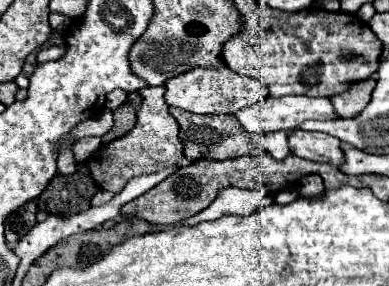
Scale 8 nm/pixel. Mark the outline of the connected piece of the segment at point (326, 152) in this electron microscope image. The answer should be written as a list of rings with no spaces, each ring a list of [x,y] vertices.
[[[289,131],[289,149],[293,155],[311,159],[311,161],[321,161],[321,163],[331,163],[331,165],[341,165],[343,163],[343,151],[339,149],[337,139],[325,133],[317,131]]]

